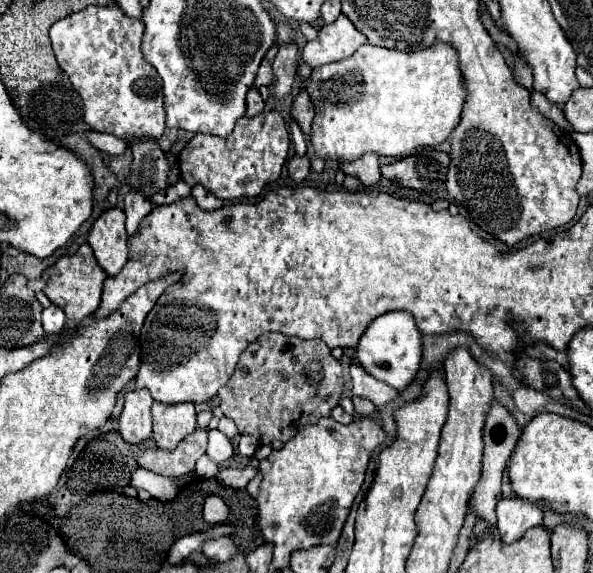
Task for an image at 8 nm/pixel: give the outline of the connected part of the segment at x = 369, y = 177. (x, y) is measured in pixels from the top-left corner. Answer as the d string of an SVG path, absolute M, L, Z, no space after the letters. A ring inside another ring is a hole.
M368 153L368 155L362 155L360 159L354 159L354 161L344 161L340 159L340 169L346 173L346 175L352 175L356 179L362 181L364 187L372 187L380 181L380 161L378 161L378 155L376 153Z

